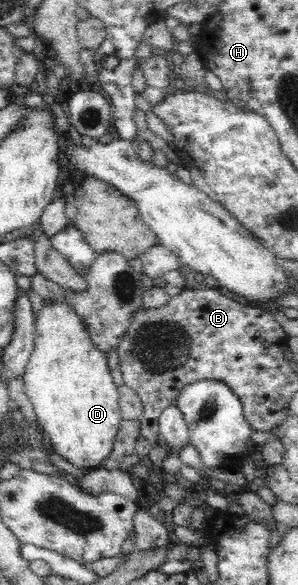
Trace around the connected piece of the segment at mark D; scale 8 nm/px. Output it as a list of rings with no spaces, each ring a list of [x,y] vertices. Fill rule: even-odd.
[[[44,299],[44,307],[35,314],[35,347],[23,374],[25,393],[34,405],[38,424],[43,427],[53,451],[86,473],[100,468],[110,455],[123,421],[119,409],[119,387],[114,383],[107,355],[92,344],[87,325],[65,303]]]

